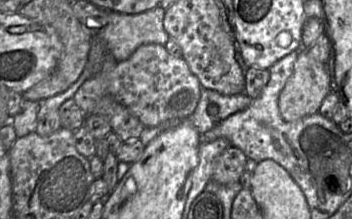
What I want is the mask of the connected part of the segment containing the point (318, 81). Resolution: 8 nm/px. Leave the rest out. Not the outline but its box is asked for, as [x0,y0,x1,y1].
[280,49,331,121]

